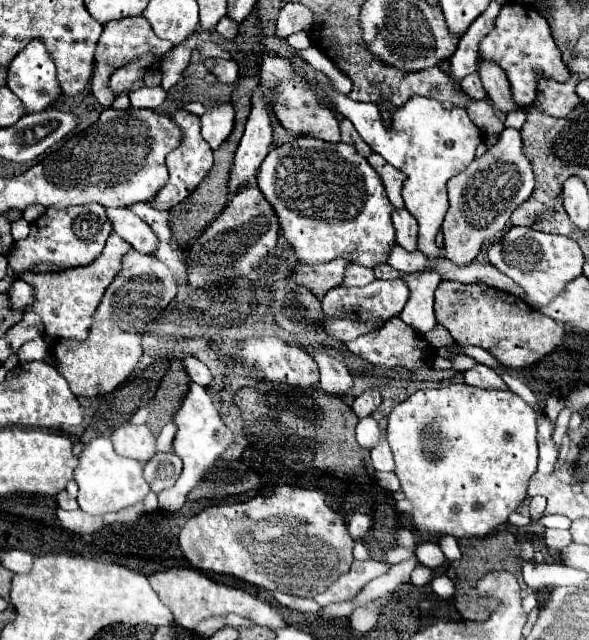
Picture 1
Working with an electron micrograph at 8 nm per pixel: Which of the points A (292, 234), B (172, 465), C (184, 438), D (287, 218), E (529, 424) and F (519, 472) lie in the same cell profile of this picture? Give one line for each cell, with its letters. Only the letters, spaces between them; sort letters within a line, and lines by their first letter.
A D
B
C
E F

